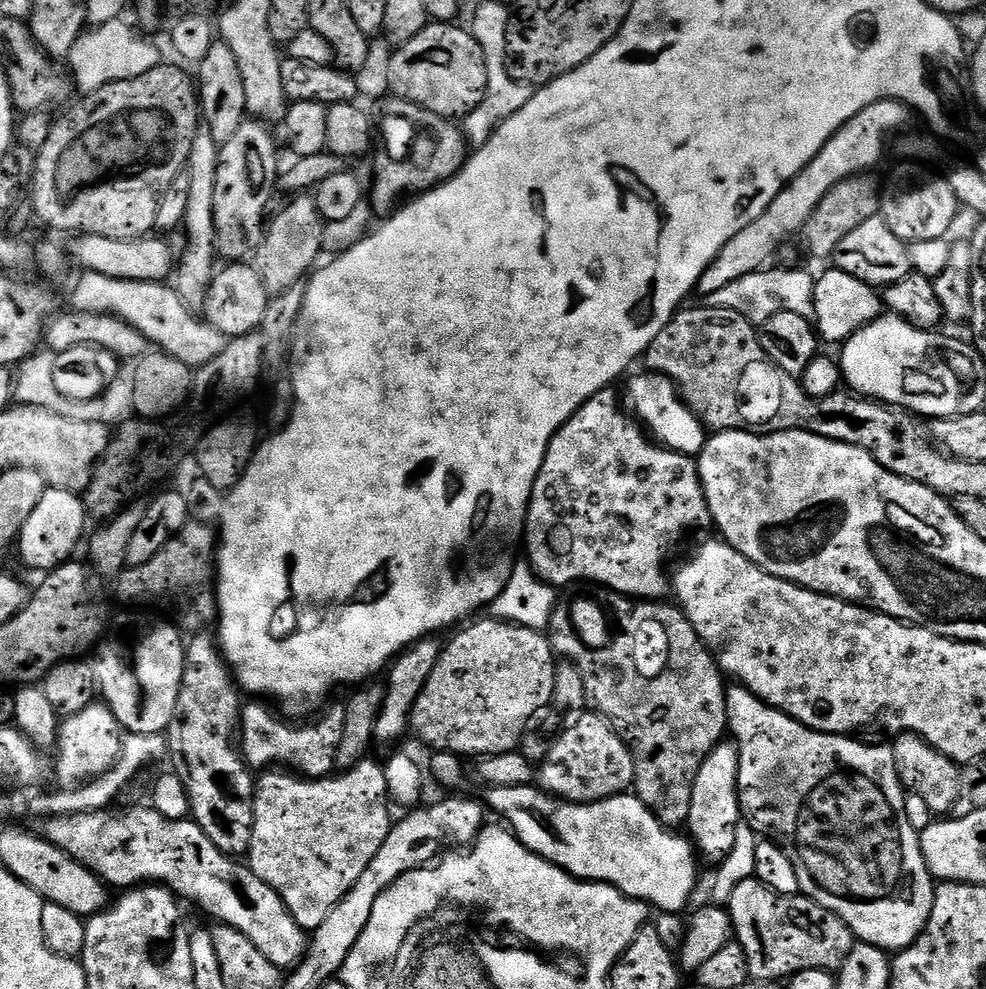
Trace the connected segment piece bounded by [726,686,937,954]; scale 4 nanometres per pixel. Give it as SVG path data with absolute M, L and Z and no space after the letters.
M743 686L728 688L726 714L728 715L728 732L740 755L738 758L738 794L740 795L740 811L746 823L761 837L773 840L784 851L786 858L794 862L794 874L798 874L800 892L809 896L814 902L818 902L818 906L838 914L838 918L842 918L842 922L850 926L853 937L859 943L878 946L889 954L909 948L922 934L930 918L937 885L934 883L932 872L926 866L926 858L922 854L920 833L916 832L914 826L910 826L909 820L906 819L906 802L904 801L906 789L904 783L898 778L891 747L887 743L863 744L860 740L852 740L856 738L848 734L816 732L813 728L807 728L802 722L790 718L785 712L779 712L778 709L762 702L752 691Z

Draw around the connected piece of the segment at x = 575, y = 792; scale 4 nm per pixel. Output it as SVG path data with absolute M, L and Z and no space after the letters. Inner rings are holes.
M592 710L573 720L576 721L553 742L552 749L543 753L538 768L539 787L549 796L569 800L571 804L593 804L595 800L627 793L636 778L636 763L623 736L605 717Z

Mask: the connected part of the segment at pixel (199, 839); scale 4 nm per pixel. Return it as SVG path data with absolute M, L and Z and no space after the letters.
M151 806L128 808L118 816L111 816L110 813L111 811L103 810L50 816L43 821L42 835L54 846L82 862L113 889L127 890L145 882L155 882L171 888L177 897L185 901L193 900L206 915L213 916L216 924L225 924L246 934L246 938L250 938L250 942L254 942L254 946L258 946L258 951L266 957L266 962L275 968L291 970L303 960L310 936L302 926L298 926L298 922L294 922L290 910L286 910L286 902L282 902L282 898L278 898L278 894L274 894L274 890L270 890L270 886L266 886L266 882L262 882L262 878L258 878L258 874L254 874L247 863L218 850L218 846L214 846L214 842L202 834L195 820L171 820Z

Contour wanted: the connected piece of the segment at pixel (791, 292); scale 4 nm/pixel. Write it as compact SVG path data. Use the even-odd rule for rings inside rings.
M769 266L762 272L746 274L746 278L738 278L738 282L730 282L730 286L718 290L718 294L710 294L706 300L713 308L734 310L736 315L746 318L753 326L759 326L774 318L779 312L802 314L802 318L812 320L815 317L814 290L816 281L813 273L803 272L800 268L776 268Z

